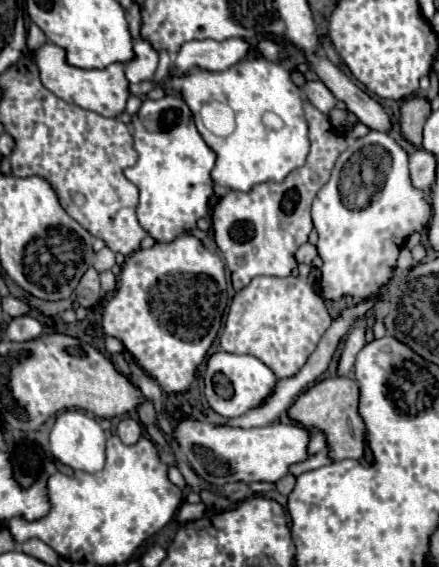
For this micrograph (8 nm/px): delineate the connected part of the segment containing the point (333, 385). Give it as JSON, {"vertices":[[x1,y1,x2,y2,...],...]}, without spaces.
{"vertices":[[330,377,314,387,310,387,306,393,298,395,292,407,286,409,288,419,294,423,310,429,320,429,326,437,328,445,328,457,332,461,342,459,360,459,364,453,364,421,358,415,358,387,356,381,348,377]]}

